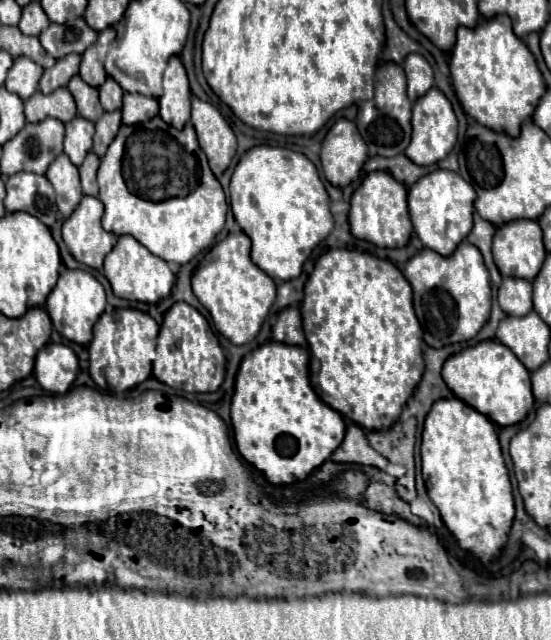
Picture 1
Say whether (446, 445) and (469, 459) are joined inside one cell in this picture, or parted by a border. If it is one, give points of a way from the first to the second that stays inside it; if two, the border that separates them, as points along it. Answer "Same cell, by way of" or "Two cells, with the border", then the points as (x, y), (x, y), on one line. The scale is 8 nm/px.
Same cell, by way of (447, 444)

